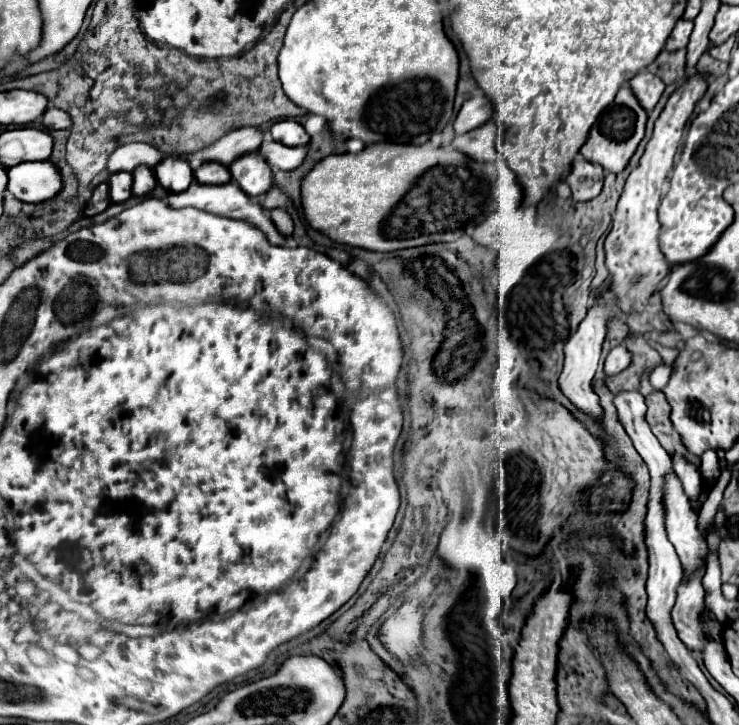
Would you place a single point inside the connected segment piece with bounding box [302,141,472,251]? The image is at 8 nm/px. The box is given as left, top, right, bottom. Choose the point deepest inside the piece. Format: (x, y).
(348, 196)

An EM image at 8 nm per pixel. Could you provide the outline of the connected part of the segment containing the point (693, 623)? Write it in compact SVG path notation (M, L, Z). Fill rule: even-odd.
M698 571L694 573L694 577L686 577L686 581L680 583L676 601L674 603L674 609L671 611L671 618L676 631L678 631L678 637L684 641L684 645L690 649L690 651L700 651L700 643L702 641L708 641L710 639L716 639L718 643L722 643L720 639L720 623L708 623L708 625L702 625L700 623L700 611L704 607L704 589L702 589L702 577L704 577L704 571Z

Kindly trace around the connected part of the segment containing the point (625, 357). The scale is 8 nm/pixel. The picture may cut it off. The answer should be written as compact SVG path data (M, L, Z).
M618 345L614 347L608 357L606 357L606 363L604 363L604 373L610 377L610 375L618 375L622 373L632 361L632 353L624 347L624 345Z

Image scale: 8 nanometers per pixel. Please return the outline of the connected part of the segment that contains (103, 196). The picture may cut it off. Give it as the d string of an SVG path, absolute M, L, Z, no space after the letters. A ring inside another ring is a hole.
M100 183L100 185L94 189L92 197L88 199L86 209L84 209L84 215L86 215L86 217L94 217L94 215L102 213L102 211L104 211L108 205L110 205L110 197L108 197L108 185L106 185L106 183Z

